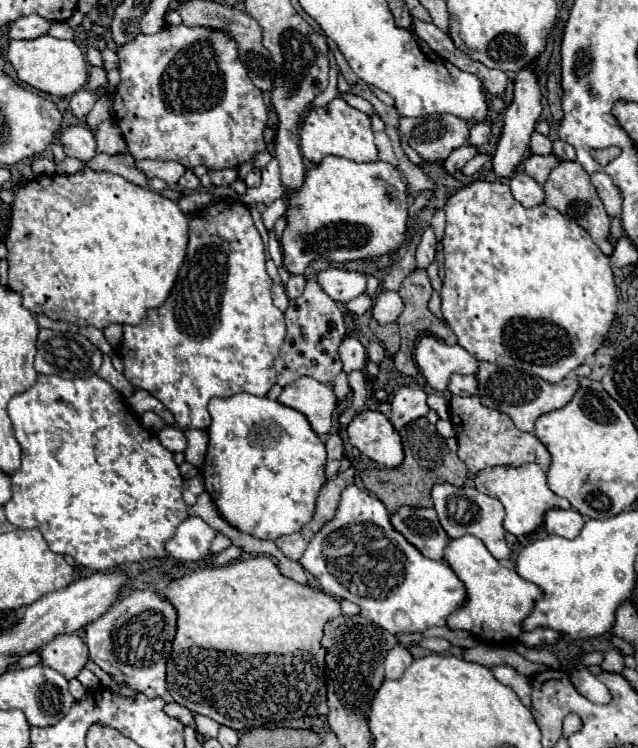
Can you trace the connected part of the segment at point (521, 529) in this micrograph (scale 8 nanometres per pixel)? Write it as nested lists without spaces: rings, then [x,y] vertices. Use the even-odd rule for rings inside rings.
[[[520,464],[520,466],[492,466],[484,468],[476,474],[470,474],[474,480],[474,486],[478,492],[484,492],[488,496],[494,496],[502,502],[506,510],[504,518],[504,528],[514,536],[528,536],[542,524],[546,510],[552,508],[562,508],[568,510],[570,502],[566,498],[556,496],[548,484],[546,484],[546,472],[538,464]]]

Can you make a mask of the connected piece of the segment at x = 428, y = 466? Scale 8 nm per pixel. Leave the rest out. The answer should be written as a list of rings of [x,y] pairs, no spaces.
[[[418,418],[410,424],[406,424],[400,430],[400,438],[404,444],[404,462],[400,466],[396,466],[396,468],[366,468],[360,472],[364,486],[374,496],[378,496],[390,512],[396,512],[400,506],[430,508],[432,500],[428,498],[428,492],[438,482],[450,482],[454,486],[464,484],[464,480],[468,476],[466,464],[454,452],[450,452],[450,448],[446,446],[446,440],[438,434],[436,426],[428,422],[428,418]]]

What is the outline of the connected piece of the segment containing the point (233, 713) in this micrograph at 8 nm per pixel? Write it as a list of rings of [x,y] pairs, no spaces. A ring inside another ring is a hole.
[[[264,556],[236,560],[226,566],[220,566],[220,568],[194,570],[182,578],[172,580],[164,590],[164,598],[176,608],[176,614],[178,614],[176,636],[174,636],[172,654],[168,660],[168,692],[174,702],[178,702],[180,706],[186,706],[190,712],[208,716],[208,718],[216,720],[218,724],[230,726],[236,732],[246,732],[246,730],[260,728],[260,726],[276,728],[284,720],[294,720],[294,718],[304,718],[304,716],[324,716],[328,712],[326,686],[324,686],[324,650],[320,648],[320,638],[322,638],[322,626],[328,620],[342,614],[340,602],[336,598],[332,598],[324,592],[316,592],[310,586],[302,586],[302,584],[282,576],[276,562],[272,562],[270,558],[264,558]]]

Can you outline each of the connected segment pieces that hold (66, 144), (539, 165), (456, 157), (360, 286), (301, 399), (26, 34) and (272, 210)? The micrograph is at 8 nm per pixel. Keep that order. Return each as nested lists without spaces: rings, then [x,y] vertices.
[[[72,124],[60,132],[60,144],[66,156],[78,160],[92,160],[96,156],[96,140],[94,134],[78,124]]]
[[[548,154],[548,156],[528,156],[526,162],[524,162],[524,170],[538,184],[544,184],[548,174],[550,174],[550,170],[556,168],[556,164],[560,164],[560,160],[554,154]]]
[[[462,146],[462,148],[458,148],[458,150],[454,150],[444,162],[442,162],[442,170],[446,172],[446,174],[456,174],[456,172],[460,172],[462,168],[464,168],[464,164],[470,160],[470,158],[474,158],[478,152],[476,152],[476,148],[474,146]]]
[[[328,268],[316,276],[316,282],[334,302],[348,302],[360,296],[366,288],[366,276],[358,272]]]
[[[302,376],[282,390],[278,402],[302,412],[318,436],[326,434],[332,428],[332,410],[336,408],[336,396],[328,384],[320,384],[314,378]]]
[[[22,16],[18,20],[14,20],[8,28],[8,38],[10,40],[30,40],[30,38],[38,38],[44,36],[48,32],[48,28],[52,26],[50,20],[42,18],[42,16]]]
[[[278,198],[276,202],[272,202],[272,204],[262,212],[262,222],[264,222],[266,230],[272,230],[274,224],[276,224],[276,220],[282,218],[284,212],[286,212],[286,206],[284,206],[284,200],[282,200],[282,198]]]

